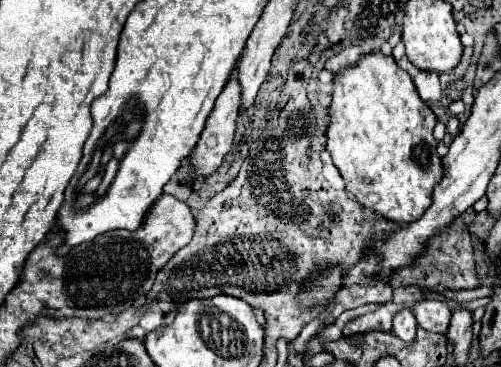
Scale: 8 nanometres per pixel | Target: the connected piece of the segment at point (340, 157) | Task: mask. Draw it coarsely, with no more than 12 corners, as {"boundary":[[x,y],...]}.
{"boundary":[[393,56],[335,74],[325,150],[361,206],[419,220],[433,110]]}

